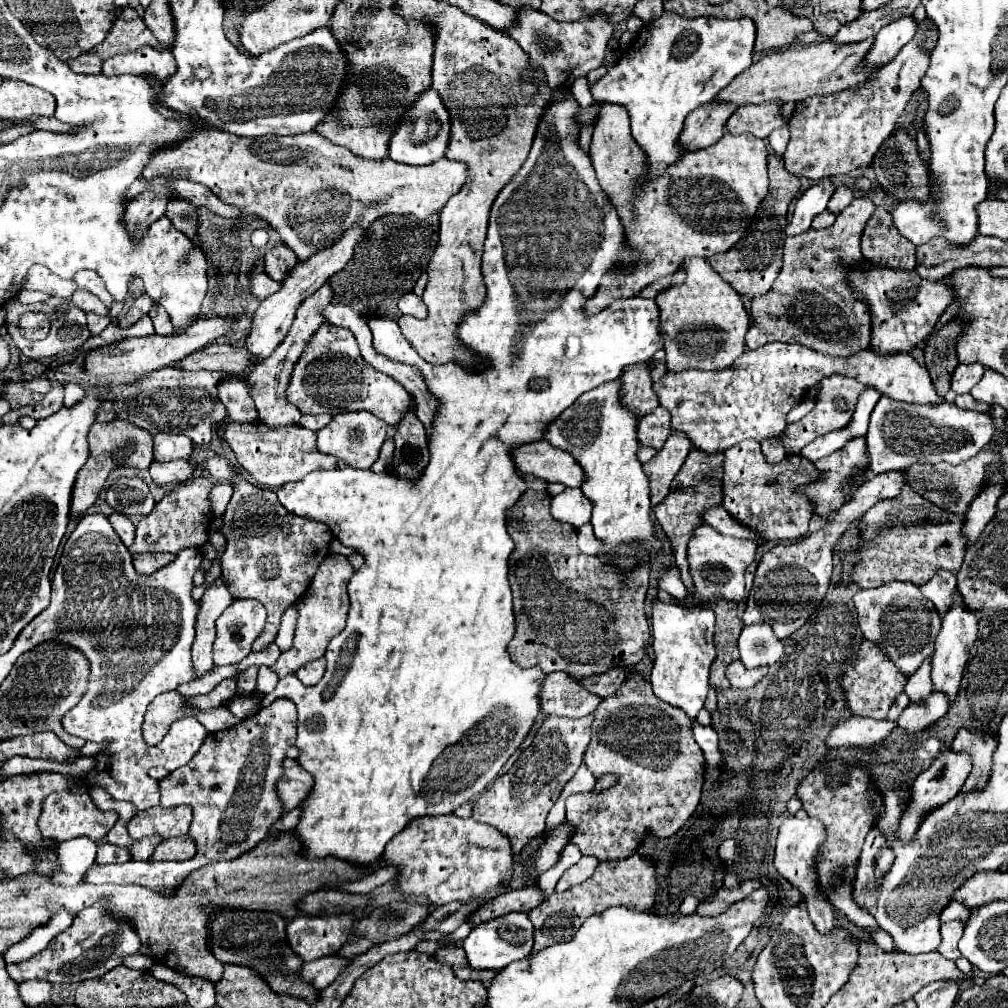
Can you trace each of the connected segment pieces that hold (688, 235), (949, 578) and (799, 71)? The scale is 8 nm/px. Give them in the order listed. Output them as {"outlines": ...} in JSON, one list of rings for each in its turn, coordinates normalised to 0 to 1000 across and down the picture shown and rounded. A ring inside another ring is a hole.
{"outlines":[[[[595,103],[595,117],[589,123],[589,133],[585,141],[585,159],[591,169],[591,177],[609,202],[615,220],[621,232],[621,244],[625,248],[635,250],[635,258],[629,260],[625,272],[601,272],[595,280],[591,292],[579,302],[579,310],[591,312],[603,306],[613,296],[627,296],[639,286],[643,280],[649,280],[657,274],[669,272],[673,268],[675,258],[683,254],[696,254],[704,256],[708,252],[716,252],[724,248],[740,230],[744,216],[750,212],[754,198],[762,192],[762,173],[760,173],[760,143],[750,139],[746,133],[724,133],[720,131],[710,143],[679,153],[673,157],[657,175],[651,179],[643,177],[643,155],[633,147],[625,133],[625,119],[623,111],[613,103]]],[[[931,565],[931,569],[925,571],[923,577],[913,581],[913,587],[917,589],[917,593],[921,593],[927,599],[927,603],[934,611],[942,605],[946,585],[948,585],[948,571],[937,565]]],[[[817,40],[804,46],[786,46],[778,52],[760,54],[734,75],[730,75],[722,87],[714,89],[708,101],[726,101],[730,105],[756,103],[766,99],[794,101],[802,95],[823,95],[831,89],[857,83],[857,79],[863,79],[869,71],[849,71],[849,63],[853,63],[863,46],[865,40],[857,40],[857,44],[837,44],[837,48],[829,48],[829,44]]]]}

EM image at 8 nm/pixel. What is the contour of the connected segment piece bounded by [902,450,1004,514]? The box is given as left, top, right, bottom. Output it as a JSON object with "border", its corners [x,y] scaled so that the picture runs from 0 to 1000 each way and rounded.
{"border":[[[974,446],[970,448],[964,456],[958,456],[950,462],[944,462],[940,458],[931,458],[931,460],[905,460],[899,466],[895,466],[901,482],[913,490],[915,494],[923,496],[925,500],[933,502],[933,504],[940,504],[942,508],[948,510],[956,510],[962,502],[962,498],[972,490],[972,486],[978,480],[980,474],[980,460],[996,460],[996,454],[990,448],[982,448],[982,446]]]}

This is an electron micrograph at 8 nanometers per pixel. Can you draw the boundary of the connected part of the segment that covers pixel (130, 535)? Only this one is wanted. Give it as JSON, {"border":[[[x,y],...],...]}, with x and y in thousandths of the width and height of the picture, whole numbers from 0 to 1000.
{"border":[[[115,508],[109,510],[107,516],[109,516],[111,524],[115,526],[115,530],[119,532],[119,536],[121,536],[125,542],[129,542],[129,540],[133,538],[133,520],[131,520],[125,512],[119,512],[119,510],[115,510]]]}

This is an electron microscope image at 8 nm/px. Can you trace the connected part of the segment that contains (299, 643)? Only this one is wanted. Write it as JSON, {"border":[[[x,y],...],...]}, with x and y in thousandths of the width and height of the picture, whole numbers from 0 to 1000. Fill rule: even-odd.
{"border":[[[327,550],[323,556],[319,556],[306,587],[294,595],[294,605],[296,605],[296,615],[294,615],[294,629],[292,629],[292,639],[288,645],[280,647],[270,665],[276,669],[276,673],[282,673],[286,669],[292,669],[298,661],[302,661],[308,655],[315,655],[321,651],[325,637],[337,629],[337,625],[343,621],[343,611],[347,603],[345,595],[345,577],[351,569],[351,563],[347,562],[343,552]]]}

